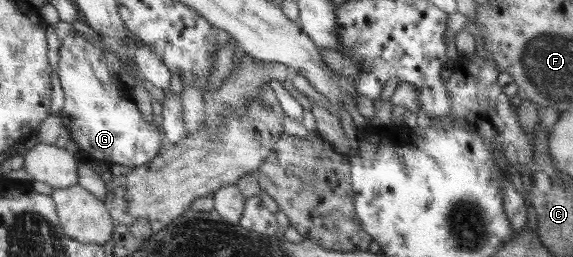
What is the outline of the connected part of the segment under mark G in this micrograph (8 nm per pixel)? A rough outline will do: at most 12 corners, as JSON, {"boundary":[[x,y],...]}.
{"boundary":[[61,41],[63,126],[93,160],[146,165],[165,134],[101,48]]}

